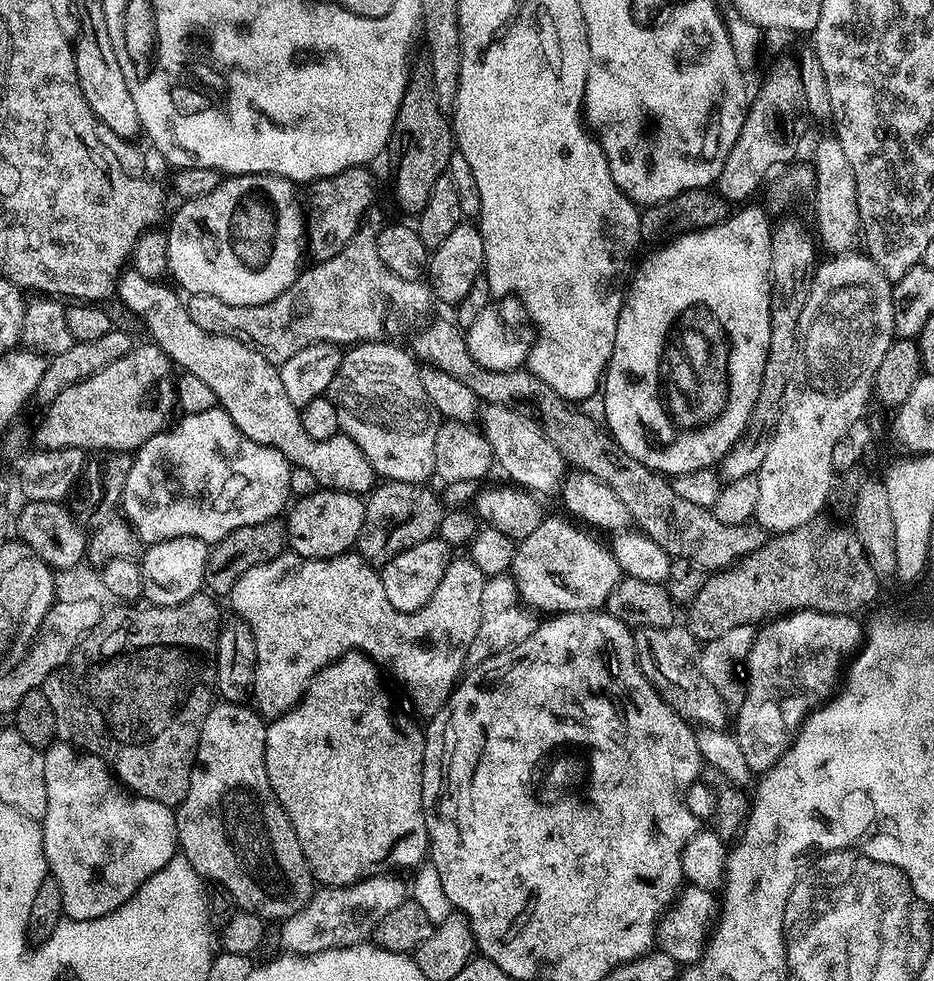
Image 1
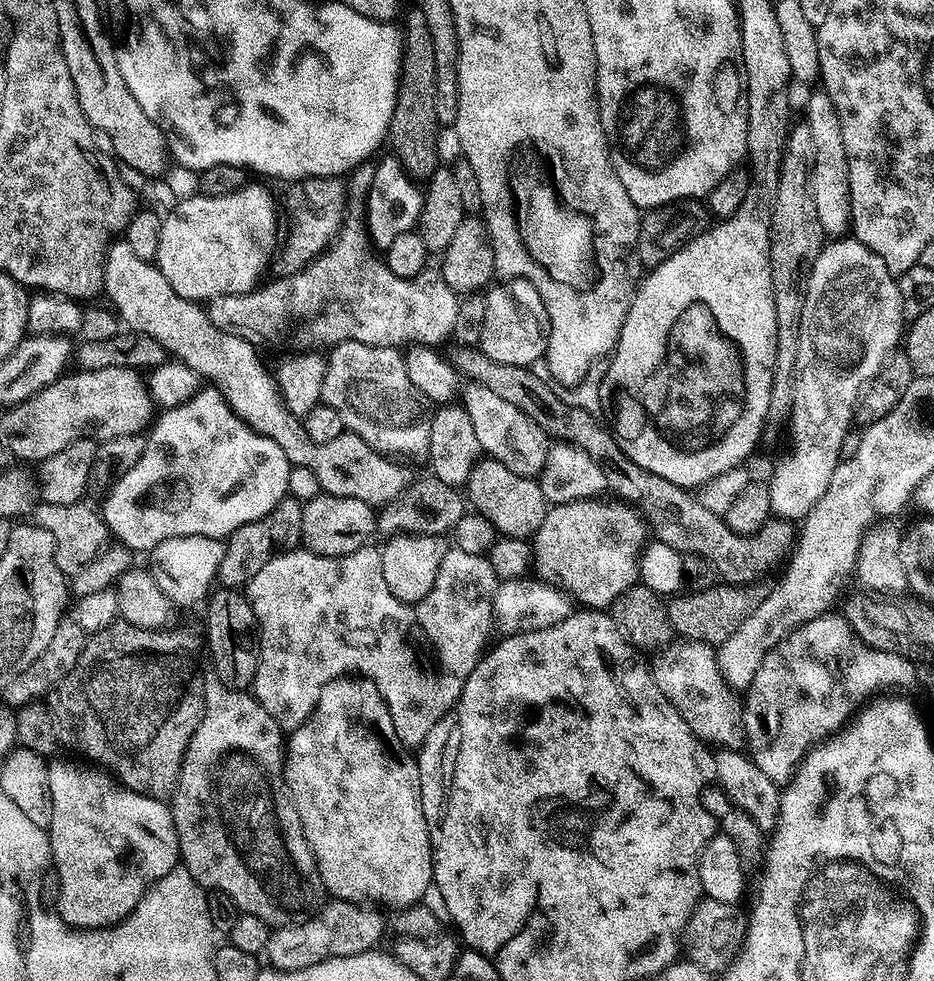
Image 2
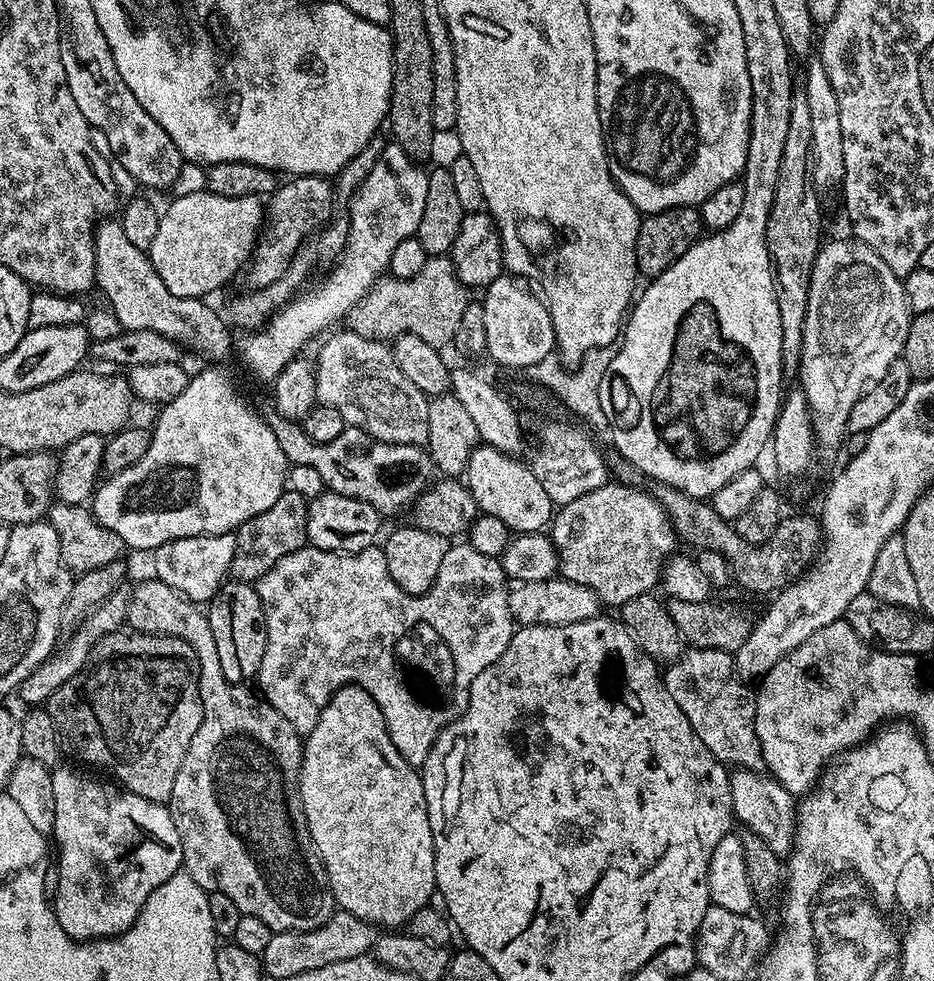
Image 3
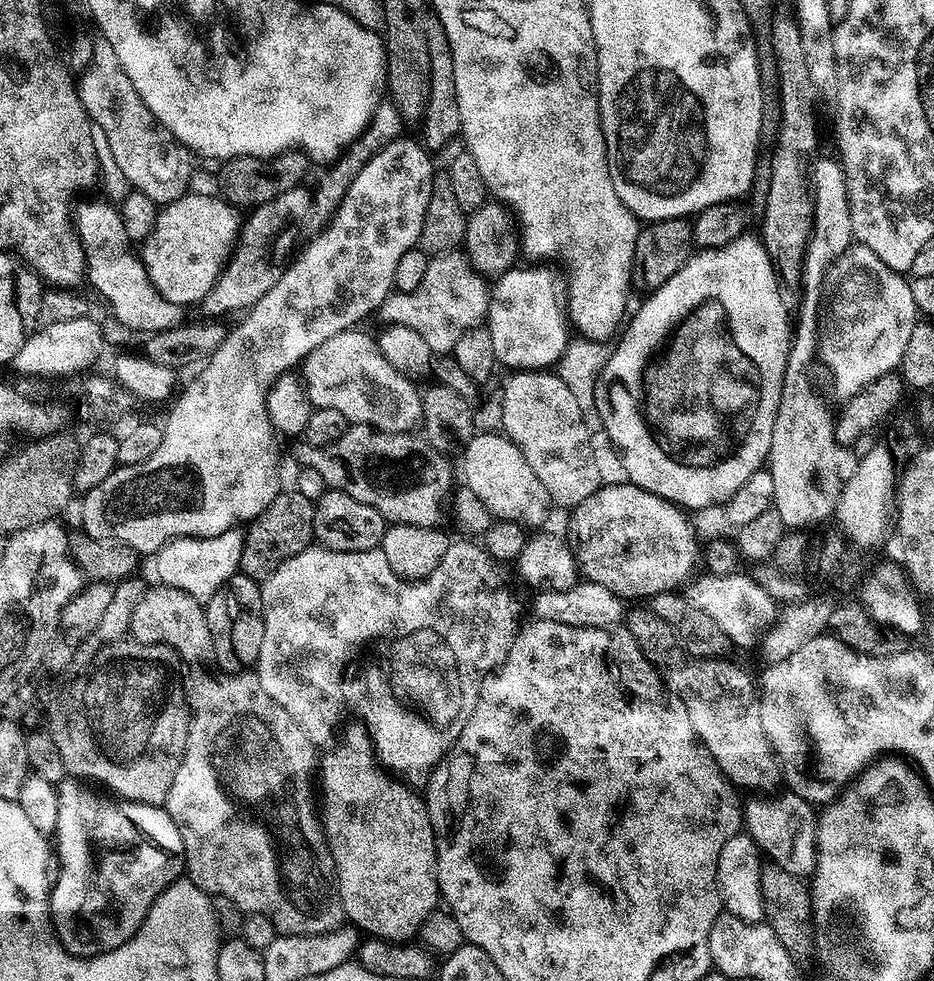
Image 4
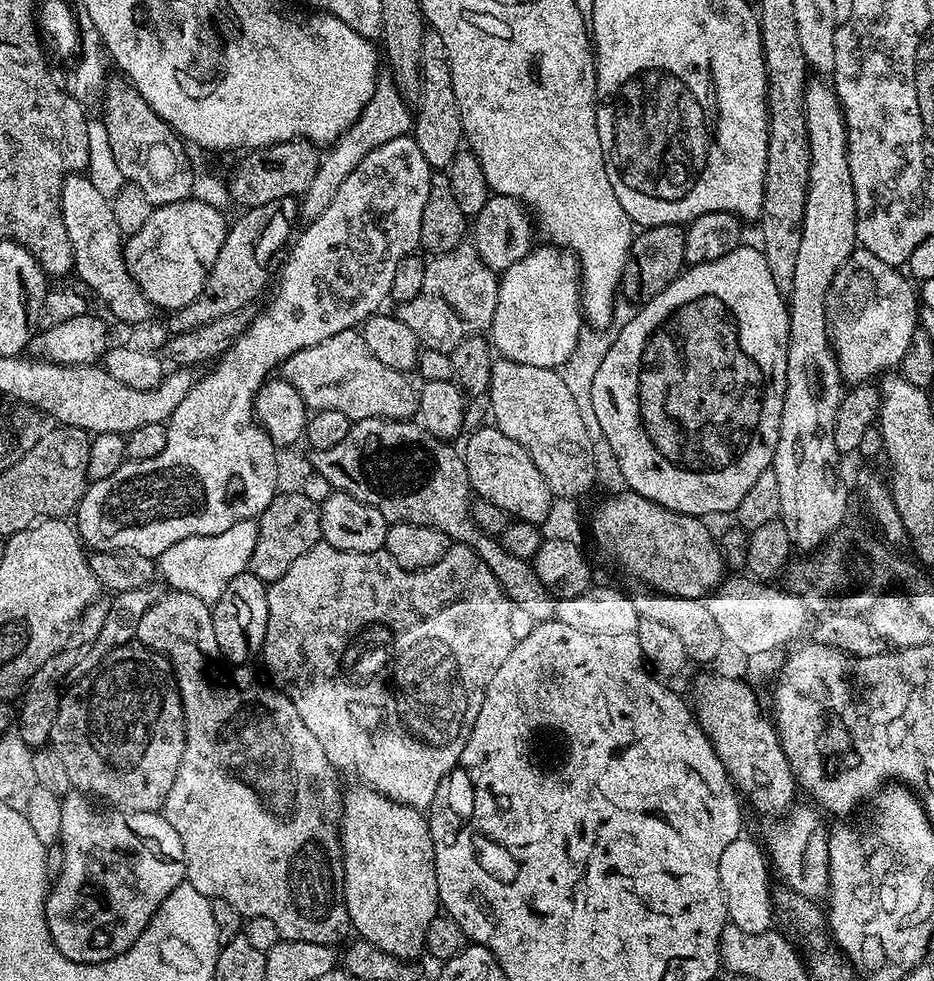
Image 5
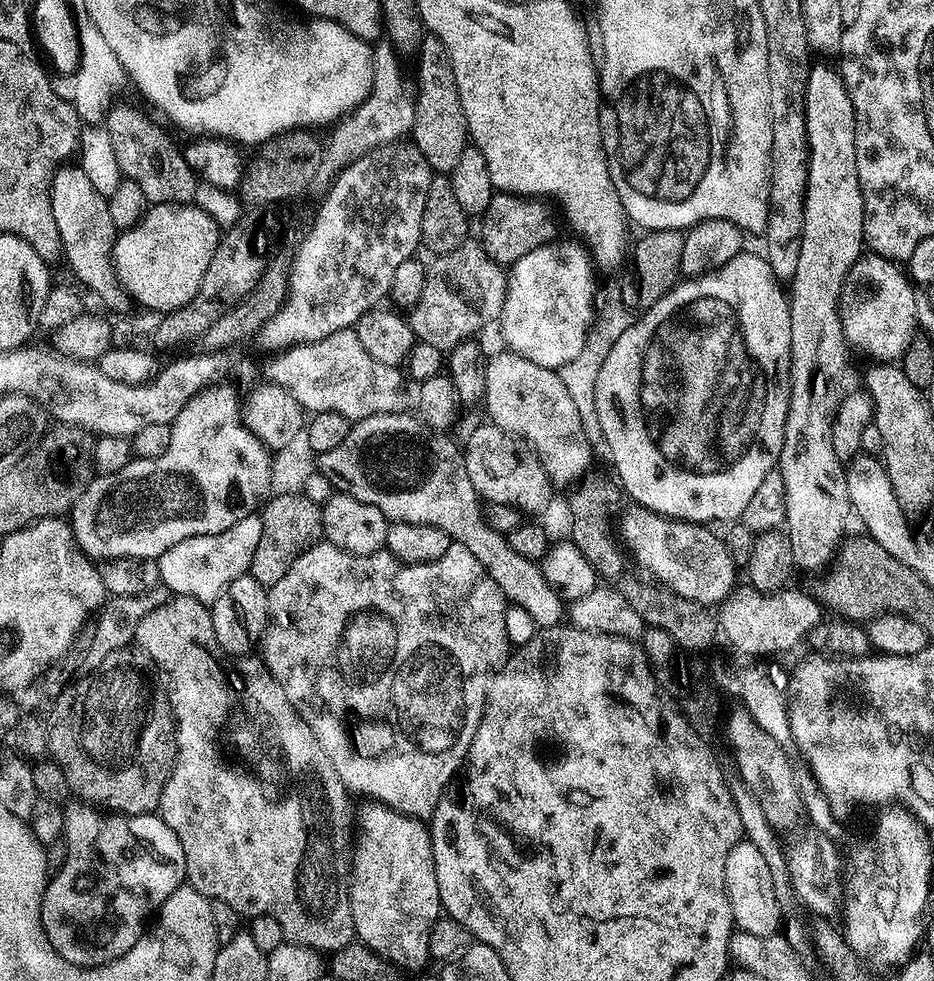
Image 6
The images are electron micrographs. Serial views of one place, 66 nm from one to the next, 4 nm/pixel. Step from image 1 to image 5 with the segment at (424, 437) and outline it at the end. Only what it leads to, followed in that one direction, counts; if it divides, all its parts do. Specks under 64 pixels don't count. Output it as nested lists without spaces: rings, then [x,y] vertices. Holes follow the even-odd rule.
[[[359,331],[339,332],[309,348],[298,350],[282,365],[283,379],[289,380],[298,394],[302,394],[304,403],[312,410],[342,410],[352,421],[369,420],[407,420],[411,421],[418,412],[418,392],[408,385],[408,376],[402,372],[390,370],[390,366],[382,366],[378,358],[366,346],[363,335]]]

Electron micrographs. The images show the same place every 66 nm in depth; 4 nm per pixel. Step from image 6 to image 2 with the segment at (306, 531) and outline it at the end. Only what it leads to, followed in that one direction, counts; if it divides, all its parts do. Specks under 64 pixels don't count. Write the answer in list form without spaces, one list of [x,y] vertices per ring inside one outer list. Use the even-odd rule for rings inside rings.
[[[285,498],[278,502],[278,506],[270,514],[234,530],[232,535],[224,540],[224,553],[222,562],[218,566],[217,581],[223,587],[243,589],[270,558],[280,555],[282,552],[294,552],[301,547],[302,541],[302,510],[304,504],[293,498]]]

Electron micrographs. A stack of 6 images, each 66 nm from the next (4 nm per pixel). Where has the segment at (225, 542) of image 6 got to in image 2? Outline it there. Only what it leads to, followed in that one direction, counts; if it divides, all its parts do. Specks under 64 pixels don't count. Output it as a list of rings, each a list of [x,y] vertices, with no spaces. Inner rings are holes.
[[[179,536],[166,538],[150,550],[150,571],[154,582],[164,591],[173,605],[196,604],[207,597],[217,583],[218,566],[222,562],[224,540],[209,536]]]

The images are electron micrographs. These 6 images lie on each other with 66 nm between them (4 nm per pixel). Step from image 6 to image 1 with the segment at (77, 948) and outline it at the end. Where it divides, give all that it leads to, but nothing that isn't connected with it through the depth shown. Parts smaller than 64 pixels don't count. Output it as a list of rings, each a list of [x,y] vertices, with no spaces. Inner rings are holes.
[[[57,739],[55,742],[47,745],[43,749],[43,753],[44,765],[46,766],[46,802],[48,803],[46,806],[46,814],[42,821],[42,827],[44,829],[44,853],[48,859],[49,873],[62,886],[63,915],[70,920],[93,920],[94,918],[102,918],[106,914],[118,910],[118,906],[122,906],[140,889],[142,882],[146,882],[146,878],[150,878],[158,870],[162,870],[162,866],[166,866],[172,861],[172,857],[177,855],[176,812],[167,804],[163,804],[157,800],[151,800],[145,796],[135,795],[129,789],[125,788],[114,775],[112,769],[109,768],[103,756],[85,752],[77,748],[75,744],[62,739]]]

